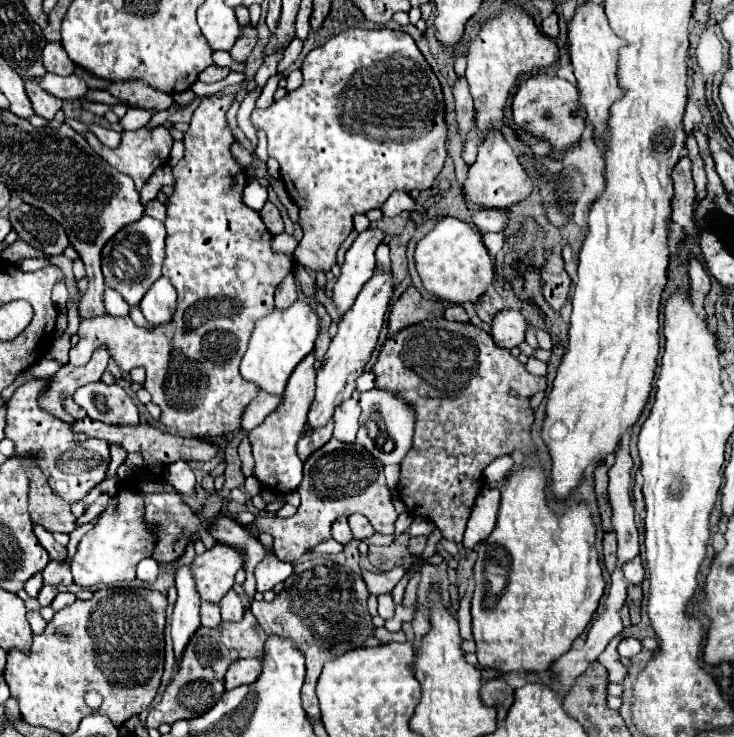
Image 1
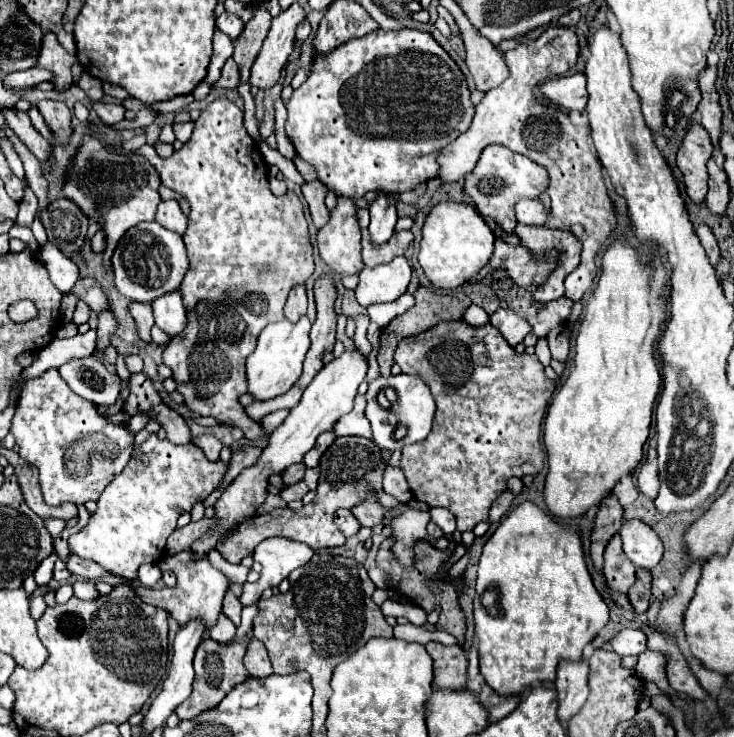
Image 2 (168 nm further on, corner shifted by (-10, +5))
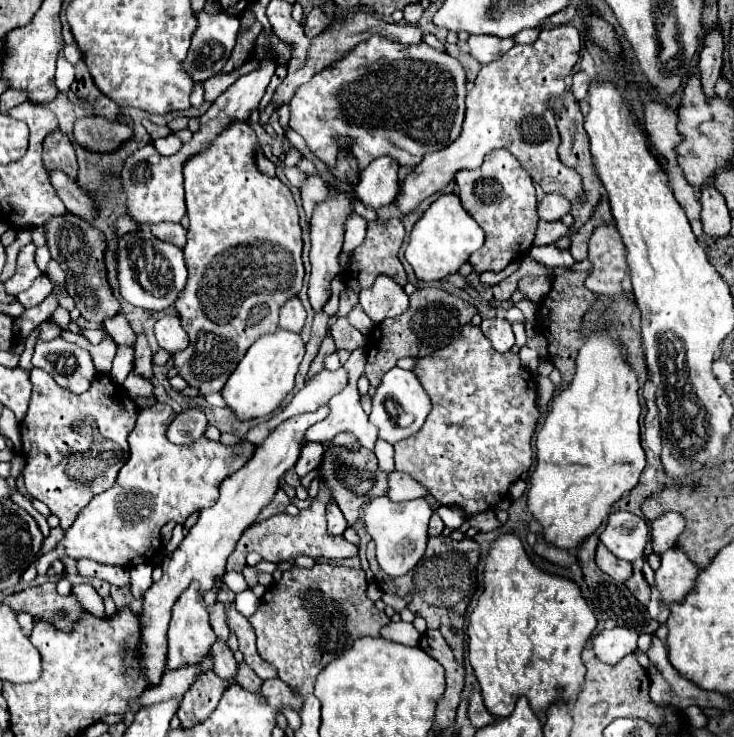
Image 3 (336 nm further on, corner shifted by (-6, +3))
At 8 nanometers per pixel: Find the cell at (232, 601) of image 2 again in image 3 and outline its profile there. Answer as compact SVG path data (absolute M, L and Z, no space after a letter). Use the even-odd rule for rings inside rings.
M215 603L215 605L207 607L207 613L209 613L211 629L213 629L213 633L217 635L217 639L219 639L219 641L227 641L229 629L227 629L227 615L225 615L223 603Z

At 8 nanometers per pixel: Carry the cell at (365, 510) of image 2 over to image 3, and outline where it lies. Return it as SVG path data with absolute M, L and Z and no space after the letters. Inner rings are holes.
M331 443L323 445L323 463L319 467L319 479L331 489L333 499L339 503L345 519L349 525L353 525L359 519L359 511L365 503L369 503L373 497L379 497L379 493L385 493L389 483L387 471L379 471L377 457L369 449L347 449L347 447L335 447Z

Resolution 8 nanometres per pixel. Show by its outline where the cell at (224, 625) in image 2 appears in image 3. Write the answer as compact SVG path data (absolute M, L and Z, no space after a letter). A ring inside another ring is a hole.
M215 641L215 645L211 647L211 655L213 655L213 663L215 663L215 675L221 677L223 681L227 681L229 685L235 683L235 675L237 675L237 663L233 659L233 653L227 649L227 645L223 641Z

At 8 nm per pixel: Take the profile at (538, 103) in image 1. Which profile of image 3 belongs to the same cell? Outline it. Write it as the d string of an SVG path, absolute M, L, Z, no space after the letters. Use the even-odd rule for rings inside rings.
M579 71L579 73L575 73L573 75L573 93L575 93L575 97L577 97L577 101L581 101L581 99L585 99L585 95L587 95L587 91L589 91L589 77L583 73L583 71Z

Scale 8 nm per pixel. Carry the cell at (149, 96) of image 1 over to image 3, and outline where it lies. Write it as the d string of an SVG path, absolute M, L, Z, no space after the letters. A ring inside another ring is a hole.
M90 116L75 121L73 135L77 145L87 151L113 153L133 137L133 129L123 123L109 123L103 117Z

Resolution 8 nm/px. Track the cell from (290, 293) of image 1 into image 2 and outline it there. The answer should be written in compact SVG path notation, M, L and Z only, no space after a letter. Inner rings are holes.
M295 285L289 291L287 297L287 305L285 305L285 317L295 323L301 315L307 313L307 293L305 293L305 285Z

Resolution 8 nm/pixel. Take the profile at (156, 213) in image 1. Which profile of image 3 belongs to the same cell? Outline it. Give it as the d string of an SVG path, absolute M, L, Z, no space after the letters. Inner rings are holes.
M157 223L157 225L151 225L151 233L157 239L161 239L165 243L171 243L171 245L175 245L179 249L183 249L183 245L185 245L185 233L187 231L179 223Z

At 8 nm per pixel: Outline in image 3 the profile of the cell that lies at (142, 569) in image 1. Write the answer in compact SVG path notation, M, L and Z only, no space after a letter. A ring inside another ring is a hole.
M141 563L141 565L137 565L137 567L133 567L131 569L131 593L133 593L133 597L143 597L145 595L145 591L151 587L151 571L153 571L153 567L151 567L151 563Z

